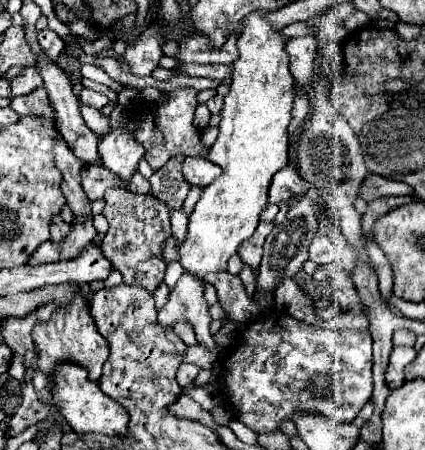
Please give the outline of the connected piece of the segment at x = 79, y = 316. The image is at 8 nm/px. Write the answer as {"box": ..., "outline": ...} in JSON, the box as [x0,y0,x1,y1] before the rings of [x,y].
{"box":[33,296,109,382],"outline":[[[75,296],[75,300],[71,302],[71,306],[61,306],[51,314],[51,320],[45,324],[37,324],[33,328],[33,340],[37,346],[37,354],[39,354],[39,368],[43,370],[43,374],[47,376],[47,380],[51,382],[51,374],[55,374],[57,366],[73,362],[83,366],[89,372],[89,378],[93,382],[97,382],[101,378],[101,370],[103,364],[109,356],[109,346],[107,340],[97,332],[97,326],[89,314],[87,302],[81,296]]]}

